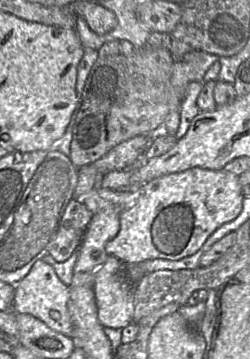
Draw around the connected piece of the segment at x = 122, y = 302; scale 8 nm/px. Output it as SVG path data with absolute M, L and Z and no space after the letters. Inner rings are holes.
M108 256L94 274L98 320L104 328L122 330L132 323L135 285L125 276L125 264Z

